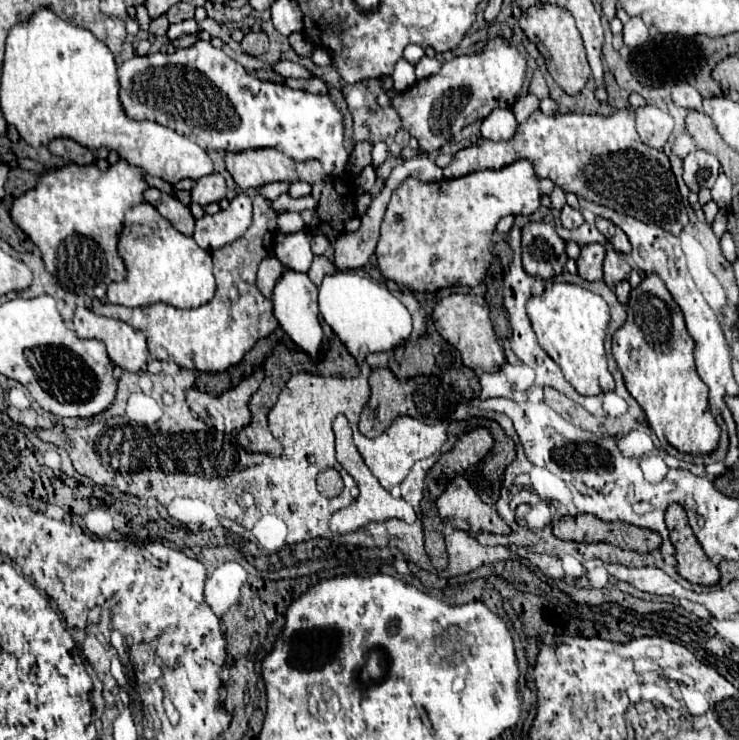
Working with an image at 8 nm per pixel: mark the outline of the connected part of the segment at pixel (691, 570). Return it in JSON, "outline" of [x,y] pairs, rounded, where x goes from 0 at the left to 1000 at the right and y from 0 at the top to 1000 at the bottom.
{"outline":[[[908,680],[903,685],[900,709],[905,715],[905,728],[913,739],[916,774],[932,788],[968,791],[973,785],[973,769],[951,747],[930,707],[927,688],[919,680]]]}

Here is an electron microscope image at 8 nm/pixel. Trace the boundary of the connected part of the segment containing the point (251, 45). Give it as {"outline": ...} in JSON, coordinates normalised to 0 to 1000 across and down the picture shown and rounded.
{"outline":[[[334,45],[326,55],[326,69],[334,72],[334,74],[342,74],[342,77],[350,77],[356,74],[361,66],[361,47],[359,45]]]}

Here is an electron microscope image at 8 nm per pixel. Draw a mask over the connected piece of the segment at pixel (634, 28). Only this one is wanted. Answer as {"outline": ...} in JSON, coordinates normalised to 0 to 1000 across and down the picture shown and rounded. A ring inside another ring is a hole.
{"outline":[[[854,23],[843,36],[843,50],[846,50],[846,61],[851,66],[862,66],[876,58],[878,36],[870,31],[867,23]]]}

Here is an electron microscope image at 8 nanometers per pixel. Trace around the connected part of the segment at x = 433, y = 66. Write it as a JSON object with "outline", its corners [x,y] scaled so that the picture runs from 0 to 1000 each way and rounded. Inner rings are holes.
{"outline":[[[572,77],[564,88],[562,88],[562,99],[564,99],[564,107],[575,107],[575,104],[583,104],[586,99],[591,99],[591,93],[597,93],[597,85],[591,80],[581,80],[581,77]]]}

